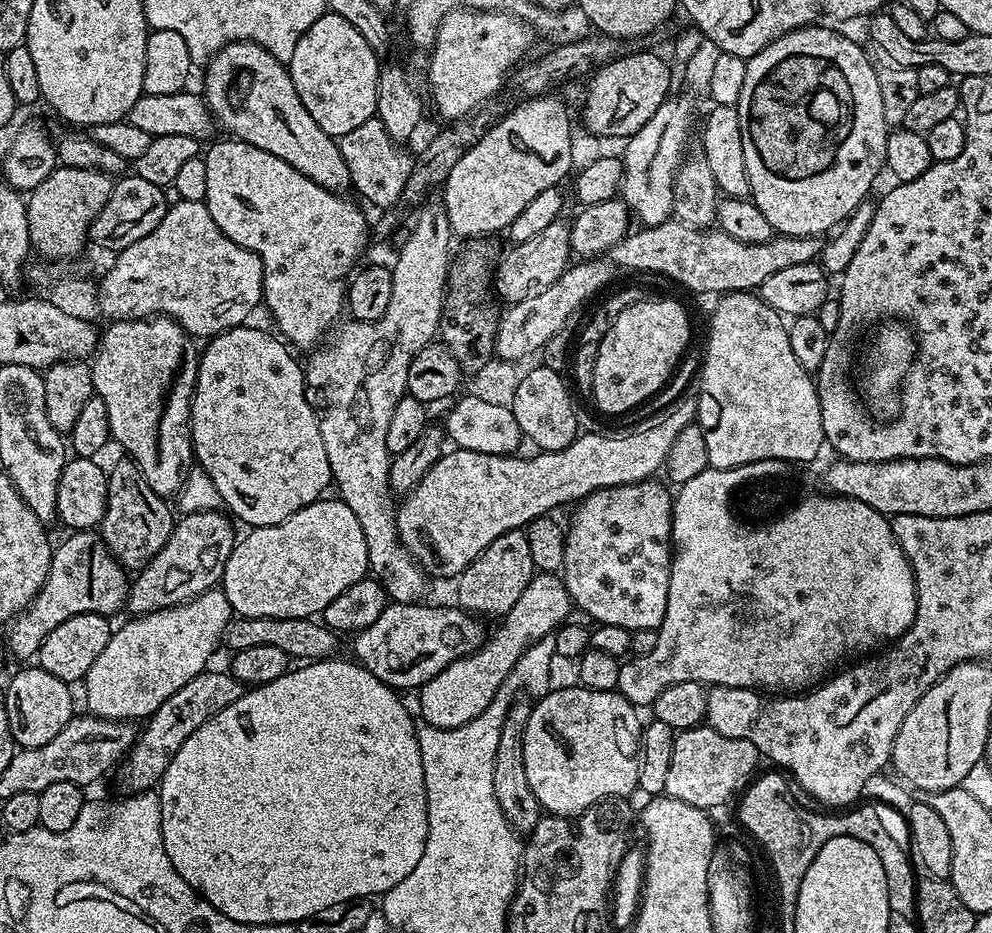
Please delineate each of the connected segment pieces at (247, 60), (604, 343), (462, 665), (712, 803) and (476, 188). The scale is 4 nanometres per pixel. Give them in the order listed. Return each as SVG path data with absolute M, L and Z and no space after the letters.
M235 40L232 44L227 44L222 50L218 50L218 54L214 54L208 61L204 72L204 92L202 91L202 99L211 112L213 121L217 125L220 124L225 128L229 137L246 142L250 146L258 146L258 150L266 150L266 154L274 154L274 158L282 158L282 162L290 162L290 166L294 166L294 170L298 170L298 174L306 174L306 178L310 178L310 182L318 182L318 186L322 186L331 192L347 193L352 188L352 179L350 178L350 170L346 170L346 162L340 153L340 145L330 134L326 134L326 130L322 130L322 126L318 126L318 122L314 122L314 118L310 118L310 110L306 110L306 106L302 106L302 98L298 98L298 90L294 90L294 82L292 75L288 73L288 66L283 64L278 58L274 58L274 54L270 54L265 48L256 44L253 40Z
M645 298L636 301L634 306L622 310L610 326L610 330L600 339L596 345L596 361L594 362L594 386L592 387L591 399L604 412L612 416L620 416L631 408L639 406L643 400L648 400L668 380L668 375L676 368L684 347L692 332L688 329L688 312L676 300L651 300Z
M541 572L535 573L532 580L527 584L520 598L500 621L500 626L496 632L489 633L484 644L478 651L470 655L456 659L445 670L435 675L430 682L423 685L418 690L420 696L421 721L433 725L435 728L452 729L466 722L472 721L490 704L499 690L502 682L509 676L510 670L517 664L518 658L533 644L538 638L551 635L561 624L565 623L571 616L574 605L569 598L569 592L565 588L563 579L557 573Z
M707 726L685 728L676 733L664 795L705 810L720 808L753 779L752 771L761 760L760 751L749 740L726 738L726 734L718 734L718 730Z
M553 94L533 96L531 99L525 99L523 102L520 102L520 105L518 105L513 112L511 112L511 110L505 111L502 117L492 125L485 136L482 137L476 145L470 146L465 154L463 154L462 158L455 163L454 170L451 170L450 176L446 178L442 185L442 191L444 191L444 196L442 195L442 203L446 210L446 214L450 218L453 237L460 238L460 236L464 236L463 238L486 238L491 234L496 234L492 232L503 233L514 222L514 218L518 218L518 214L522 214L526 202L532 201L537 194L542 194L542 190L550 190L551 188L563 185L562 182L567 178L568 171L570 171L570 176L570 173L573 171L572 124L568 121L568 112L564 109L563 102L560 101L558 97L552 95Z

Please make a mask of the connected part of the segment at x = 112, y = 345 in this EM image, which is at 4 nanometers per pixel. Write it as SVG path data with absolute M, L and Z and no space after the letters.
M150 316L147 320L114 320L107 325L109 328L99 333L98 351L91 357L90 367L92 369L92 391L95 395L106 402L106 414L110 422L110 437L117 445L125 448L127 455L142 470L142 478L150 482L150 490L154 494L165 498L172 498L179 493L180 487L186 482L188 471L194 466L194 453L192 451L192 395L196 389L196 366L198 363L198 348L195 348L193 337L189 336L187 330L176 320L168 316Z

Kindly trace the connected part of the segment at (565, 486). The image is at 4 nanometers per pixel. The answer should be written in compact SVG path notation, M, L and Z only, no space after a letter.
M688 392L672 404L672 412L657 418L645 428L636 428L633 432L624 432L621 436L607 436L604 432L581 431L576 439L557 452L537 451L537 456L523 460L520 454L495 456L478 453L474 450L453 447L452 452L445 451L433 468L418 482L418 486L406 493L404 500L396 508L396 525L400 541L412 559L424 569L425 573L455 578L478 558L502 534L515 528L523 529L539 516L549 515L559 504L571 505L579 502L592 492L603 488L613 488L623 484L636 484L657 475L664 467L666 454L670 454L670 445L686 426L697 423L697 393Z

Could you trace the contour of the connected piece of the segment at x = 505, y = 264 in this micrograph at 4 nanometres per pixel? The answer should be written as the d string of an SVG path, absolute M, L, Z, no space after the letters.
M563 219L550 222L546 230L534 234L534 238L526 238L526 242L512 244L509 252L499 257L494 273L494 292L500 295L505 305L511 306L522 302L535 292L546 290L546 286L554 286L554 282L569 266L573 255L570 246L570 227Z

